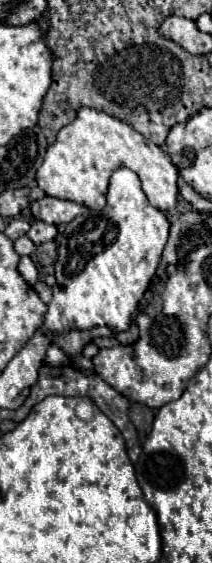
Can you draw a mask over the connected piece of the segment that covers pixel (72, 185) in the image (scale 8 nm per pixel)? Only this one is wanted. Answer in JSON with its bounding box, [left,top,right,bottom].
[37,108,179,212]

